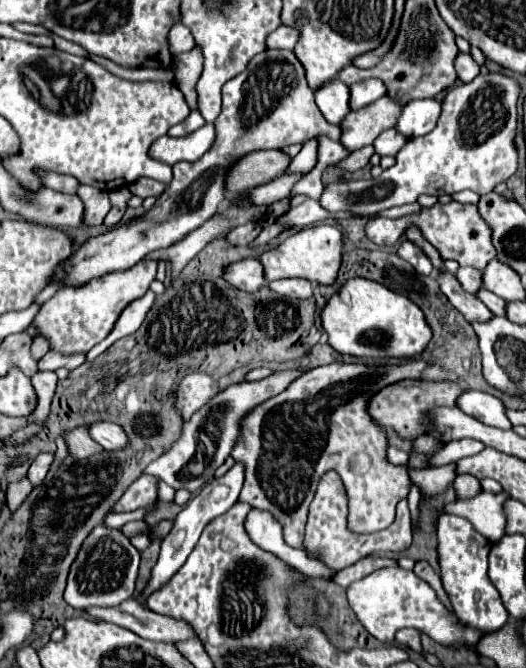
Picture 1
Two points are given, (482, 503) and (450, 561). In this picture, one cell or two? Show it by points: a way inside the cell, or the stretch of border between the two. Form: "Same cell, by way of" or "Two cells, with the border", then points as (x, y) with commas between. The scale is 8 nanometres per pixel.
Two cells, with the border (441, 513), (455, 513), (457, 516), (465, 518), (481, 536), (484, 536), (492, 543)

